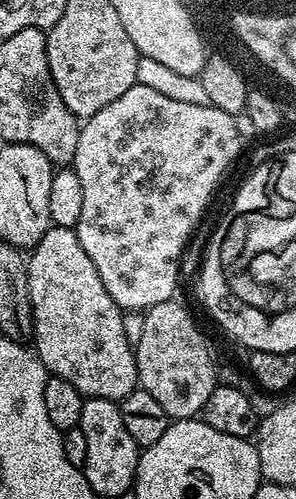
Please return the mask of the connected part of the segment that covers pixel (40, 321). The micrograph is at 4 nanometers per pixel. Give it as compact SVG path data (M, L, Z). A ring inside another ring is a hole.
M50 226L35 248L31 249L27 262L32 331L34 341L36 340L34 351L49 373L66 378L66 382L70 382L70 386L74 386L85 398L97 396L119 402L131 392L135 392L138 387L136 354L134 345L126 338L124 312L102 284L98 270L94 270L94 262L90 262L90 254L82 250L75 231Z

